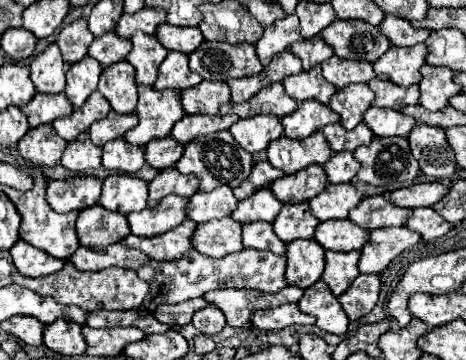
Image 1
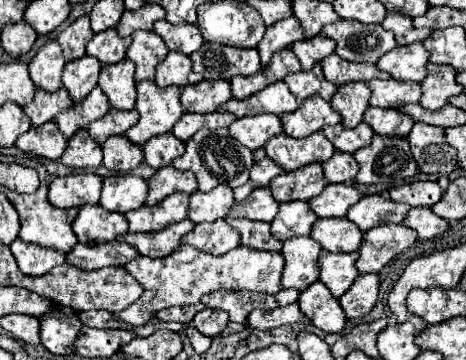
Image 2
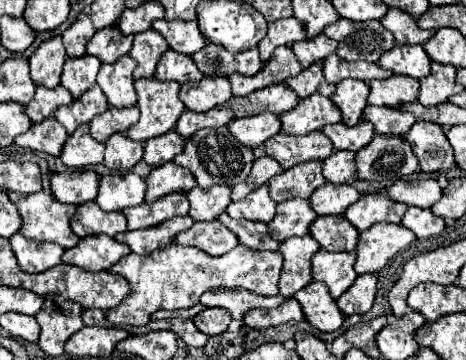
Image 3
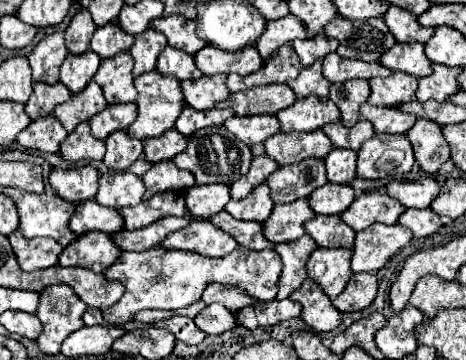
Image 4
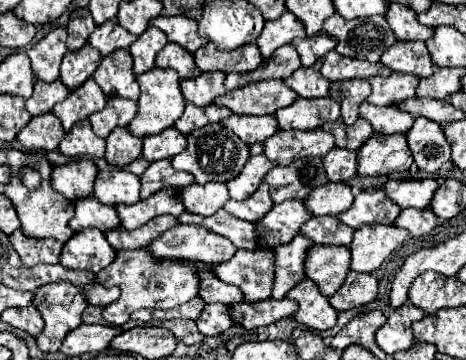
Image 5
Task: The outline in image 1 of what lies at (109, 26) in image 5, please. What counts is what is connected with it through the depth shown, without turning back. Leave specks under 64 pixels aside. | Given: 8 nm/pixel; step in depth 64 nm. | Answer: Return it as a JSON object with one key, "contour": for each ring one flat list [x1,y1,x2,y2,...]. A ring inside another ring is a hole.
{"contour":[[110,30,110,32,94,38,94,42,88,46,88,56,96,58,106,68,106,66,112,66,112,64,124,60,126,54,130,52,130,48,132,48,130,40,124,40,114,30]]}

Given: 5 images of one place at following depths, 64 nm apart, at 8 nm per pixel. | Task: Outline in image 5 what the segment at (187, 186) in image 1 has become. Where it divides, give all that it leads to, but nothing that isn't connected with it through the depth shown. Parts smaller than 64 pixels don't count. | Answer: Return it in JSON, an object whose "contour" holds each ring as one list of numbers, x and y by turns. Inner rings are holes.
{"contour":[[160,160,152,162,146,168,146,172,140,176,140,182,142,182,140,198,148,198,162,188,184,188,194,182,194,176,190,172,174,170,170,160]]}

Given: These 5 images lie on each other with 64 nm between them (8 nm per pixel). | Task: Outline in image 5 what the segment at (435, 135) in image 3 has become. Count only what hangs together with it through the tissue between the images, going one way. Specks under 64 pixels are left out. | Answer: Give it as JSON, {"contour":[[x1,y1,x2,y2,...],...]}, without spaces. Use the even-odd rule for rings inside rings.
{"contour":[[416,118,414,126,406,132,414,162,424,172,436,172,450,160,450,144,440,124,428,118]]}

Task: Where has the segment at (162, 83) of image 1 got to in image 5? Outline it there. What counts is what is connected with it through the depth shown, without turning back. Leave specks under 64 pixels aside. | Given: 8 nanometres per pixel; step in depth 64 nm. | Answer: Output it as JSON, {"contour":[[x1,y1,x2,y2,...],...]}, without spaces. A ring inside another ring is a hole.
{"contour":[[174,42,166,44,166,48,162,48,158,52,156,66,176,70,180,74,180,78,196,78,196,76,202,74,202,70,194,64,192,54,186,48,174,44]]}

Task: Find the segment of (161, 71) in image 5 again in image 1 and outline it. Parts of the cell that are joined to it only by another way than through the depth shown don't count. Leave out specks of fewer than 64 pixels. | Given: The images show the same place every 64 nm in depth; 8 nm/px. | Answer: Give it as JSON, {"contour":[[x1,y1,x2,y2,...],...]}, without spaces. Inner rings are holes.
{"contour":[[138,86,138,126,126,132,126,140,136,146,146,146,154,138,168,136,172,126,184,116,180,92,154,90,152,86]]}

